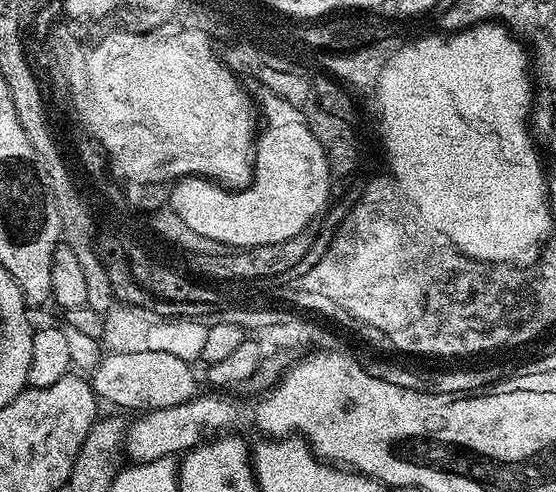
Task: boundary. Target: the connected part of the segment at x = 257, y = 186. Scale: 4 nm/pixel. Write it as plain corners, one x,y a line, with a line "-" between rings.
291,120
277,121
276,127
280,129
280,170
264,170
264,174
259,174
253,169
251,186
235,192
221,188
206,178
181,178
170,190
170,209
176,217
190,224
194,232
202,232
202,236
218,240
225,248
267,248
288,241
302,232
317,215
320,201
326,196
328,166
322,164
320,149
315,148
315,143
306,136
306,132
298,129

